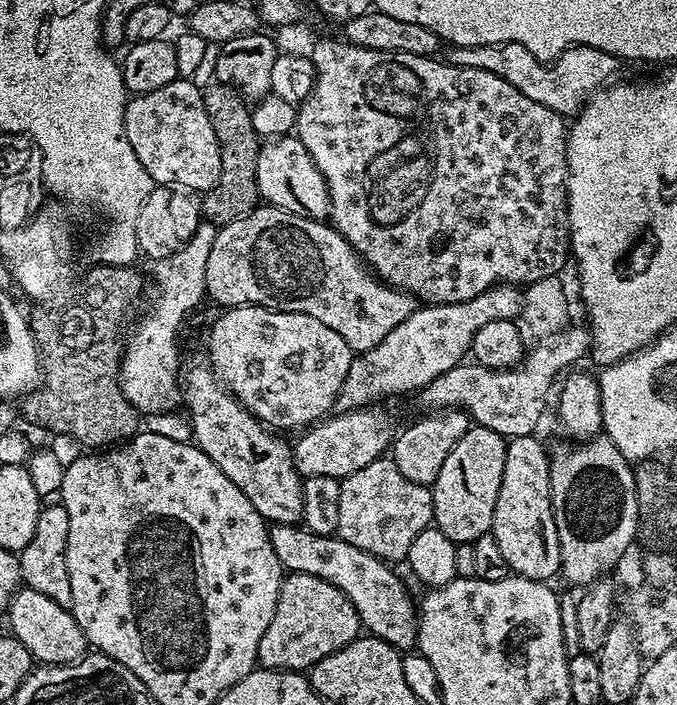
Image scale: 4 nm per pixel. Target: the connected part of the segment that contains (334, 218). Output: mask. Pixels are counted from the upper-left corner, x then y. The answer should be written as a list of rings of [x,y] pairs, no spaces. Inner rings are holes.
[[[343,38],[337,40],[317,39],[311,55],[313,65],[316,67],[316,81],[308,97],[302,101],[296,110],[296,127],[294,135],[300,139],[302,146],[314,158],[314,166],[322,174],[322,178],[328,187],[330,194],[330,223],[336,231],[350,242],[350,246],[358,253],[361,260],[368,265],[369,269],[383,283],[392,288],[398,288],[401,292],[407,292],[413,298],[419,298],[424,304],[453,304],[454,302],[466,302],[470,298],[478,298],[486,290],[496,287],[497,284],[515,284],[517,286],[529,285],[535,280],[541,280],[547,276],[554,276],[563,273],[564,263],[570,260],[570,245],[568,242],[568,129],[565,117],[558,115],[554,110],[542,106],[542,102],[534,102],[531,98],[526,98],[522,90],[510,86],[498,74],[490,74],[490,70],[478,70],[477,68],[457,68],[454,64],[449,64],[440,58],[430,56],[415,56],[414,54],[402,54],[401,52],[387,52],[386,50],[370,50],[357,44],[349,44]]]

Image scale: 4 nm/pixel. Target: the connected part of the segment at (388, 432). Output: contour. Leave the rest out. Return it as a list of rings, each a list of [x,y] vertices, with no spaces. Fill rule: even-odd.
[[[369,406],[353,412],[331,415],[301,431],[291,445],[294,466],[304,478],[309,476],[335,476],[343,478],[370,466],[389,451],[394,439],[392,416],[384,406]],[[301,435],[301,436],[300,436]]]

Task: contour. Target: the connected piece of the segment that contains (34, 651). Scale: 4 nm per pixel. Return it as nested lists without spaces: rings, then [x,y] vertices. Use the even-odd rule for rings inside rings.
[[[24,586],[14,594],[6,609],[11,635],[15,636],[26,650],[30,650],[33,661],[40,664],[73,664],[89,651],[88,639],[84,637],[82,626],[69,609],[58,606],[46,594],[38,594],[38,590]]]

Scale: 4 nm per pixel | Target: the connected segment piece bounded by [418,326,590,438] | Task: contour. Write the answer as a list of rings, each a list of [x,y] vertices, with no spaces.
[[[569,326],[564,331],[545,336],[527,349],[524,359],[513,368],[488,368],[485,364],[462,362],[446,374],[438,374],[418,393],[420,404],[428,412],[438,412],[442,408],[461,408],[467,412],[473,425],[494,430],[499,436],[530,436],[537,431],[544,416],[544,403],[548,391],[556,380],[556,375],[567,364],[587,357],[590,352],[590,333],[587,327]]]

